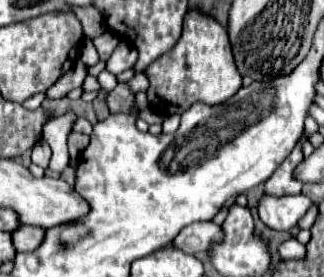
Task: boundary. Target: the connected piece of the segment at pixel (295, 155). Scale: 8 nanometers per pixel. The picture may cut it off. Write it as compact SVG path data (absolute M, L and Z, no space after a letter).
M298 142L296 148L290 152L290 156L280 164L280 168L268 178L264 184L264 194L266 196L288 196L288 194L298 194L302 190L302 182L292 178L294 168L302 162L302 144Z

